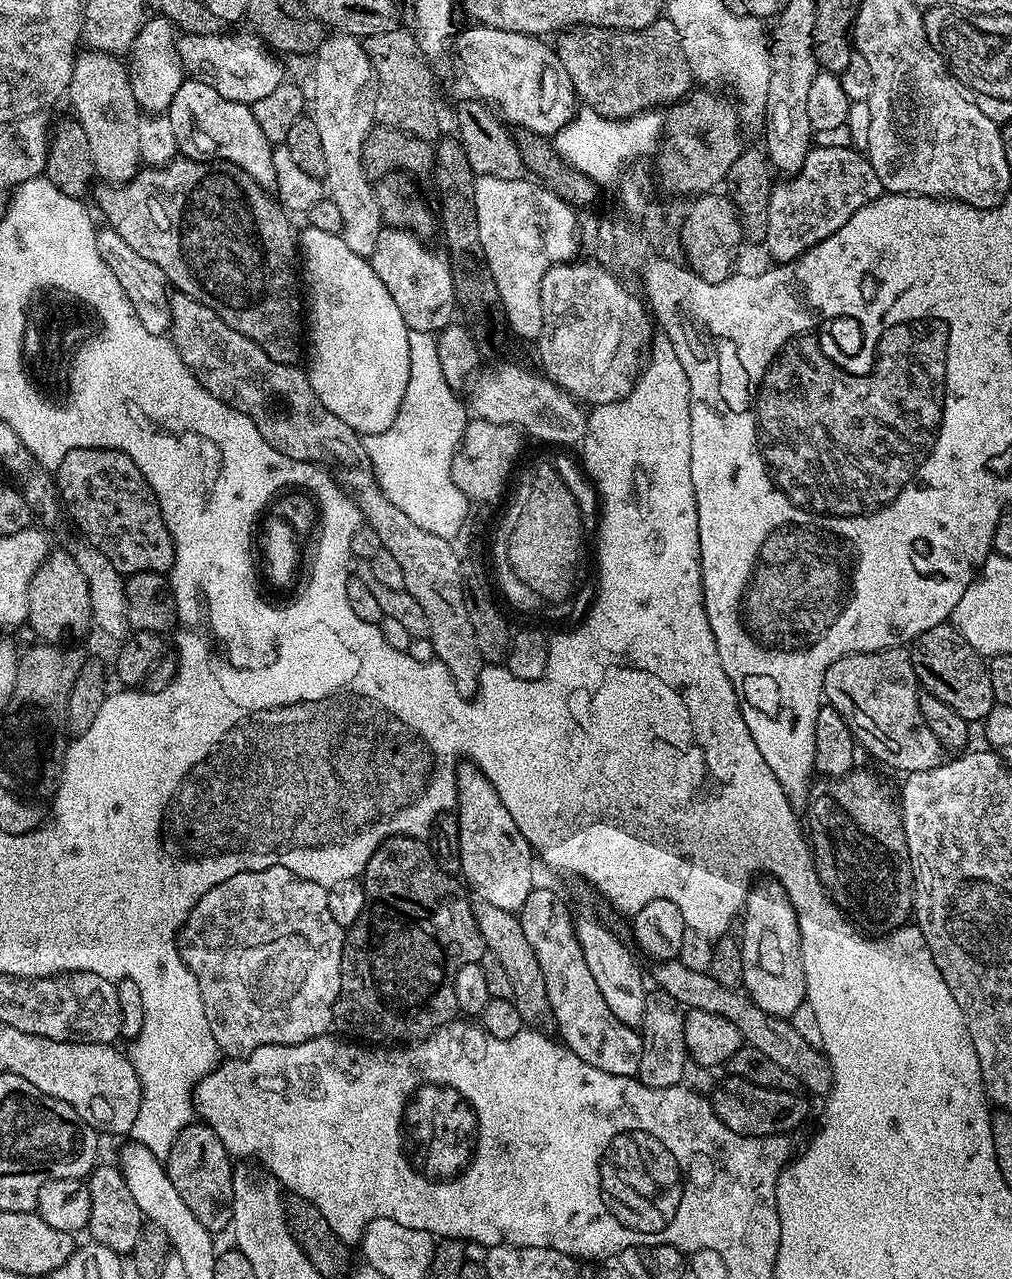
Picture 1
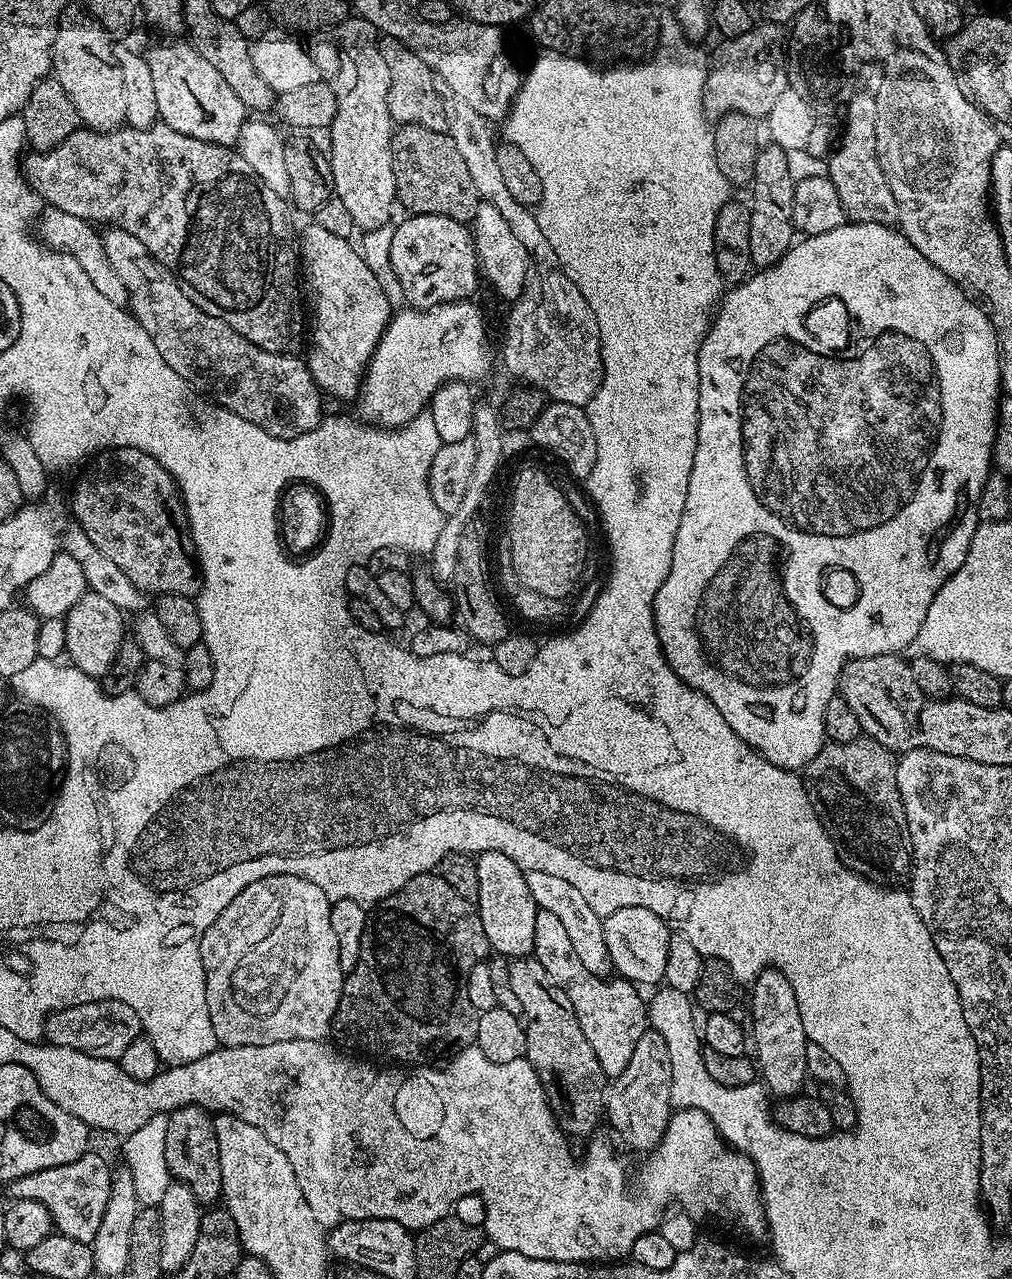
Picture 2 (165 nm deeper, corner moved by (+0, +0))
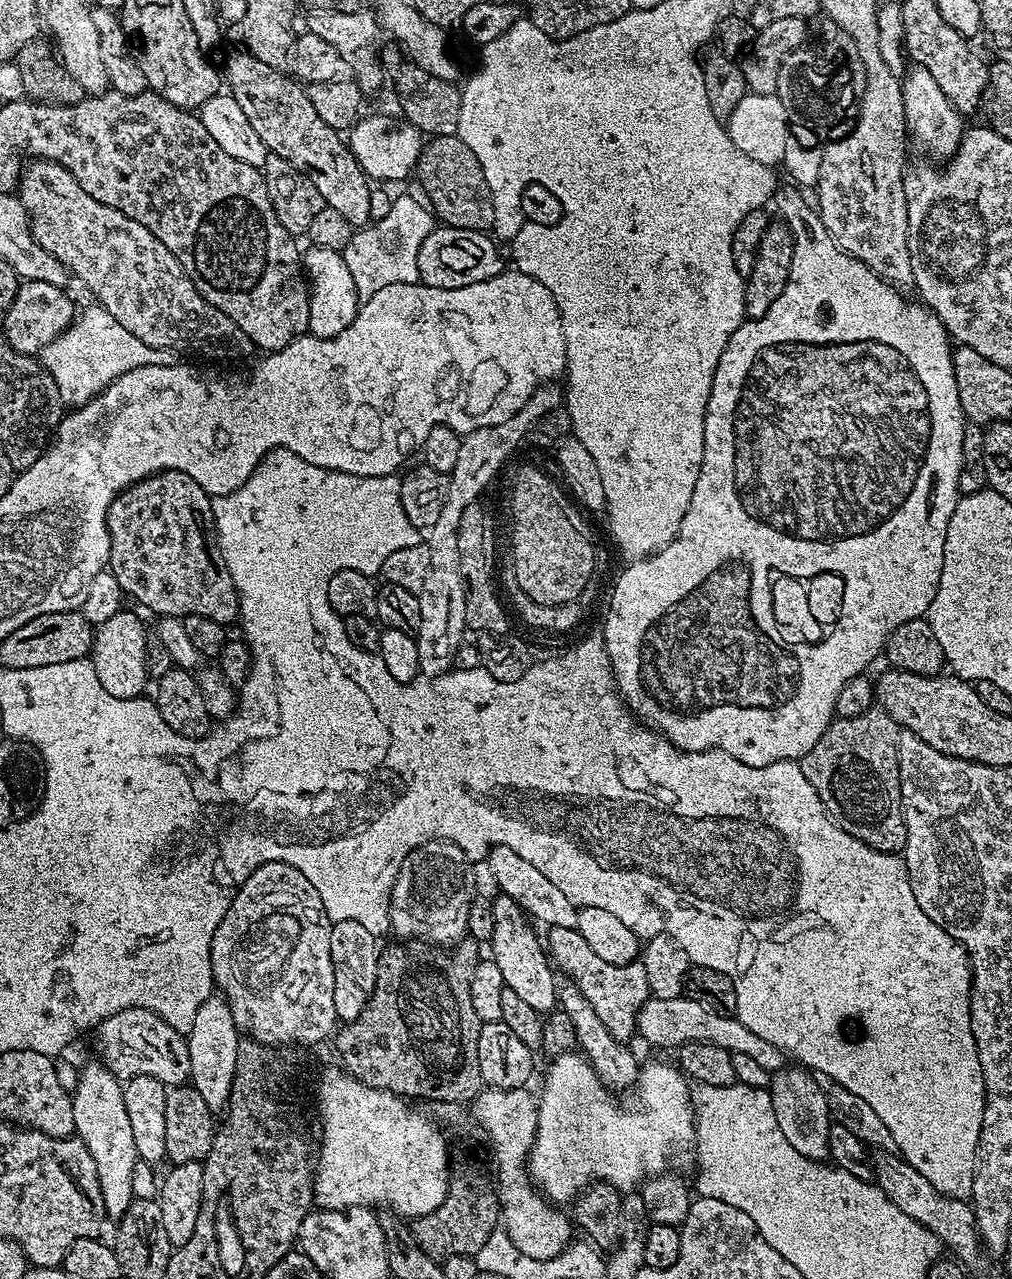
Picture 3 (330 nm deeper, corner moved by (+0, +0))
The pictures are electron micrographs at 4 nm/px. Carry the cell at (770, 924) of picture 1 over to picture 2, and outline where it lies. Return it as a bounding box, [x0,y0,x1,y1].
[750,968,810,1098]

